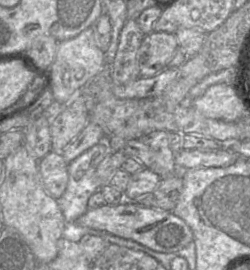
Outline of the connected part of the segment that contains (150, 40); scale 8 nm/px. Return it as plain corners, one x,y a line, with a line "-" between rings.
151,32
142,39
138,50
141,77
153,77
168,68
168,63
179,49
174,34

